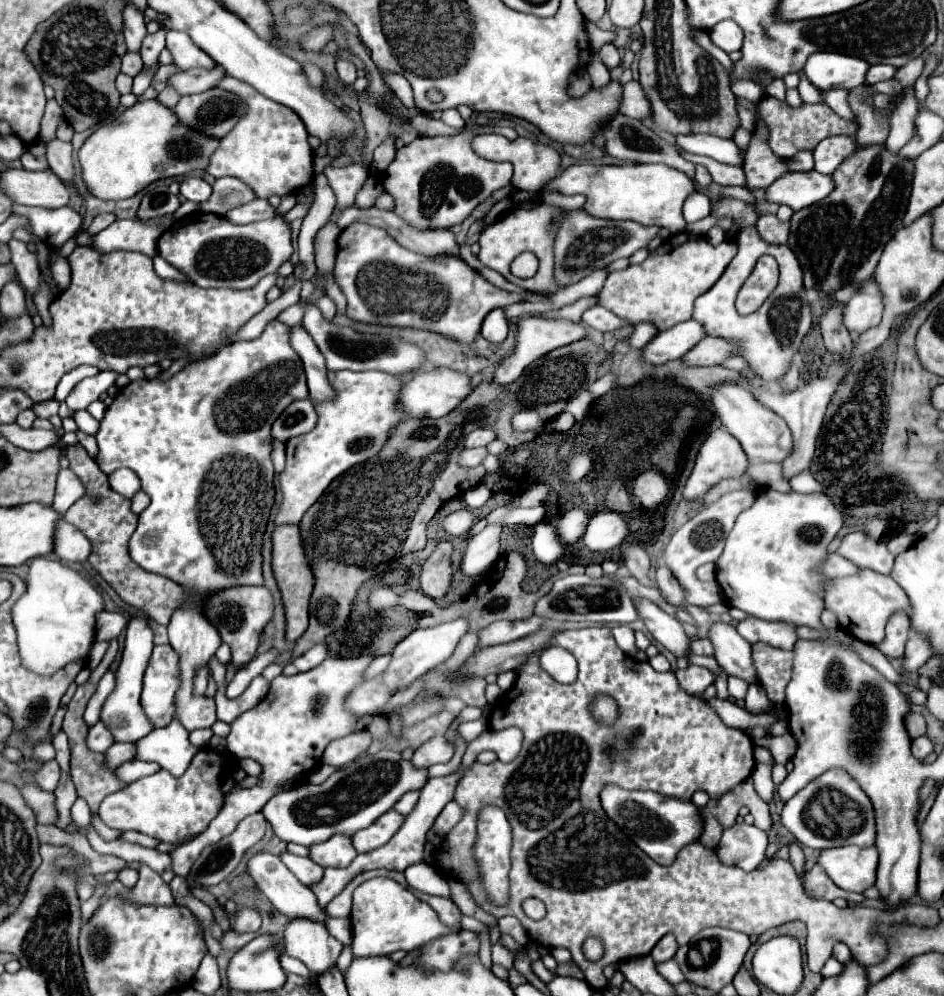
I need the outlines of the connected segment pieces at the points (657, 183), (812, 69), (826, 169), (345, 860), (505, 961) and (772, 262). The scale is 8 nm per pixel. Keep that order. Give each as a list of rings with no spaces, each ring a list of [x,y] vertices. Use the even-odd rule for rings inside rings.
[[[575,164],[547,184],[547,190],[561,194],[585,194],[585,212],[609,220],[635,220],[643,226],[661,226],[671,234],[685,230],[683,204],[697,192],[695,182],[665,164],[627,164],[627,166],[595,166]]]
[[[819,52],[811,54],[805,62],[805,76],[819,90],[831,88],[857,88],[865,82],[865,72],[869,64],[839,52]]]
[[[831,136],[823,140],[813,150],[815,170],[821,174],[833,174],[843,164],[843,160],[855,152],[855,146],[855,136]]]
[[[333,836],[331,840],[311,848],[311,860],[323,868],[347,868],[355,856],[357,852],[351,838],[345,836]]]
[[[493,944],[493,964],[503,966],[505,970],[513,968],[513,956],[509,954],[509,950],[503,944]]]
[[[764,255],[757,260],[751,276],[741,286],[735,308],[740,315],[748,315],[759,309],[776,288],[779,279],[779,267],[776,260]]]

